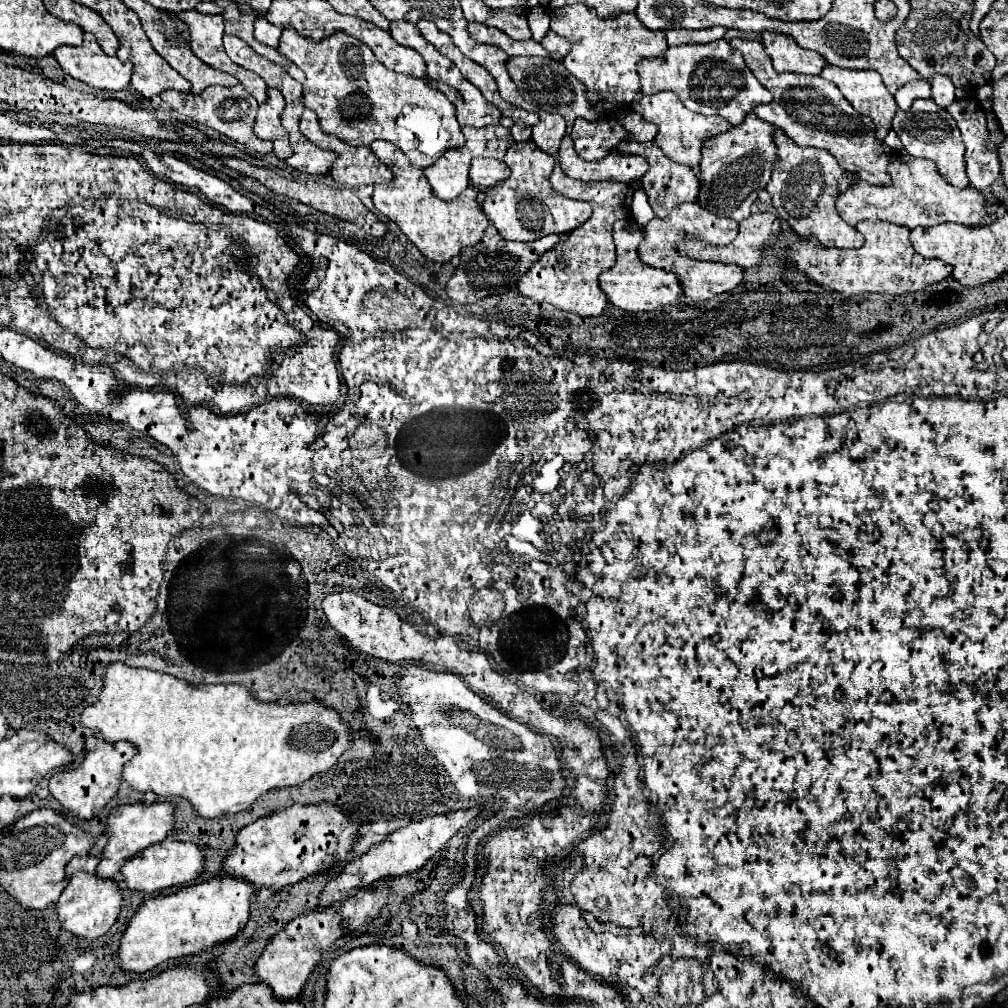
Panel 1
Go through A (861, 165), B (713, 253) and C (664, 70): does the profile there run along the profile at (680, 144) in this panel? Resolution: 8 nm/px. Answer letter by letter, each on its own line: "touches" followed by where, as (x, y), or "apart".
A: apart
B: apart
C: touches (686, 106)

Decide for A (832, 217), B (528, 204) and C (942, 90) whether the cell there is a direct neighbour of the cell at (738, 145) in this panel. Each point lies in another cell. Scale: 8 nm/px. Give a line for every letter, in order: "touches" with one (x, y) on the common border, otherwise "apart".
A: touches (775, 157)
B: apart
C: apart

